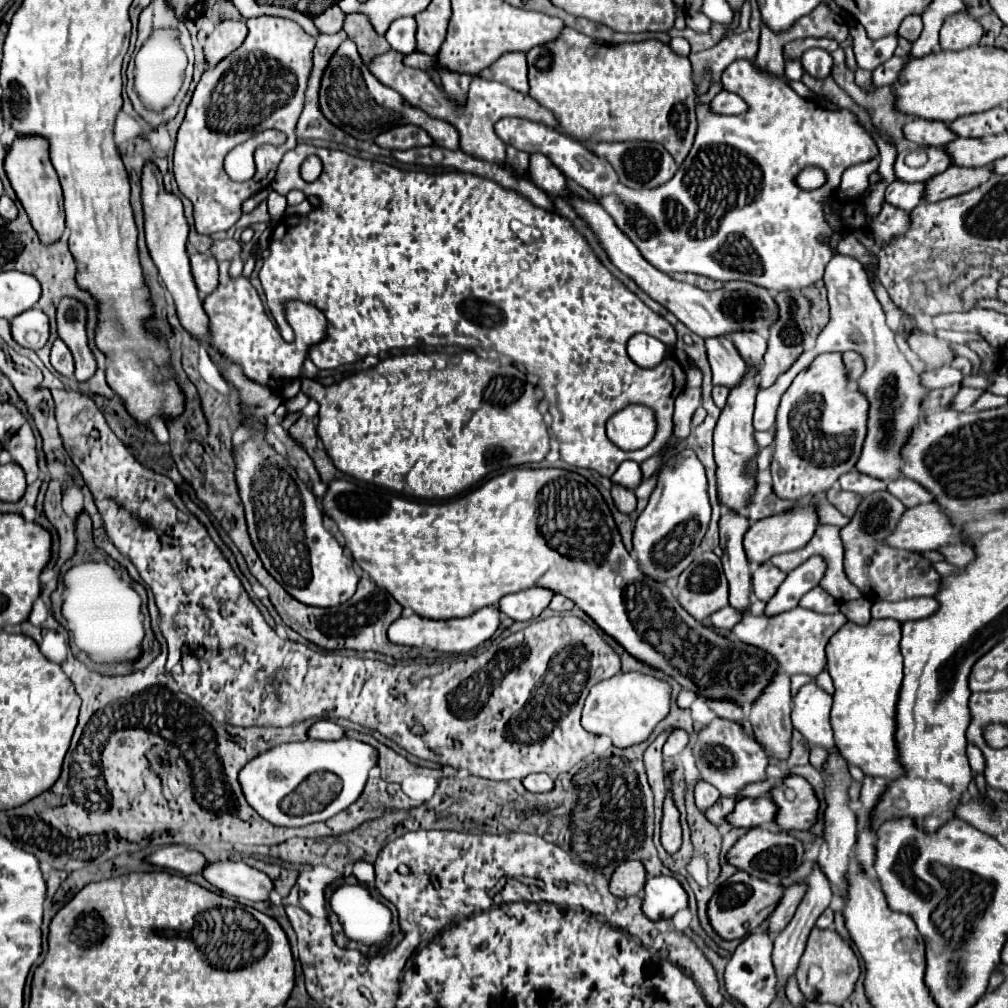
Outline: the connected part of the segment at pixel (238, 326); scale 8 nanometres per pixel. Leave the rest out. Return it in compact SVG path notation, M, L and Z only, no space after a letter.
M219 262L219 286L217 286L217 292L207 296L205 302L203 302L205 314L209 318L211 346L225 360L241 366L243 374L249 380L279 392L285 380L299 378L303 362L309 356L309 348L319 344L321 340L325 340L325 336L327 336L327 318L323 316L321 310L317 310L315 306L309 306L307 328L303 332L299 332L299 338L295 338L293 344L285 342L281 338L277 326L267 316L257 290L243 276L231 278L229 276L229 267L229 262Z

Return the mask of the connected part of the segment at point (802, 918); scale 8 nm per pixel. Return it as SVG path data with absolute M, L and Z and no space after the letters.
M815 866L815 870L811 872L811 876L807 878L807 884L809 884L809 890L803 898L803 902L799 904L793 920L775 936L775 950L773 950L773 964L775 964L775 970L777 970L777 978L779 978L779 984L777 984L777 990L783 990L785 988L785 982L789 976L795 974L797 970L797 964L799 964L799 958L803 956L803 950L805 950L805 944L807 944L807 938L809 938L809 932L813 930L815 926L815 920L823 914L823 910L831 904L831 884L827 884L827 878L823 876L823 872L819 870L819 866Z

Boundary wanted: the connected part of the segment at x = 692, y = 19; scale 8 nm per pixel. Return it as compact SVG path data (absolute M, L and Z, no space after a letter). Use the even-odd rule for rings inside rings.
M701 12L687 14L685 18L687 18L687 26L693 28L693 30L697 30L697 32L707 32L709 26L711 26L711 20L705 14L701 14Z

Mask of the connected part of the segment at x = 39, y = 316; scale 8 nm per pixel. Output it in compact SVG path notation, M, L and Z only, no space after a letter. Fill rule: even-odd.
M31 308L11 320L13 340L29 350L39 350L45 346L49 340L49 336L45 336L45 330L49 330L49 318L39 308Z

